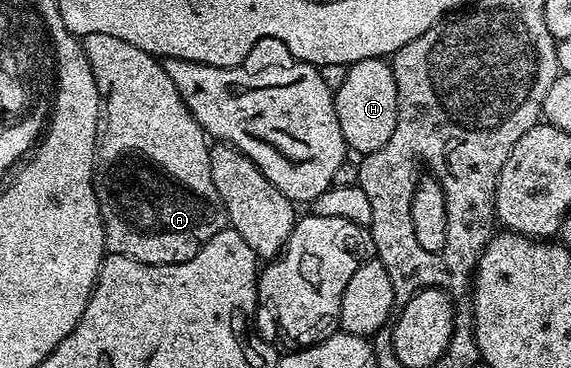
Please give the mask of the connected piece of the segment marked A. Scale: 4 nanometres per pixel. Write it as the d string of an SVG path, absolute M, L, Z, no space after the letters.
M88 34L81 37L82 49L88 58L88 66L92 66L92 76L96 78L98 95L104 101L104 131L100 136L100 143L96 149L96 163L94 165L94 189L98 195L98 205L102 221L106 227L106 246L113 255L132 258L136 262L145 264L179 264L188 262L190 256L195 256L199 248L212 238L212 234L220 234L228 226L226 207L222 195L216 190L216 182L212 182L212 166L210 165L210 146L206 131L196 122L196 118L188 110L184 98L180 98L180 90L172 83L172 78L164 70L162 60L140 50L120 38L112 38L112 34Z

